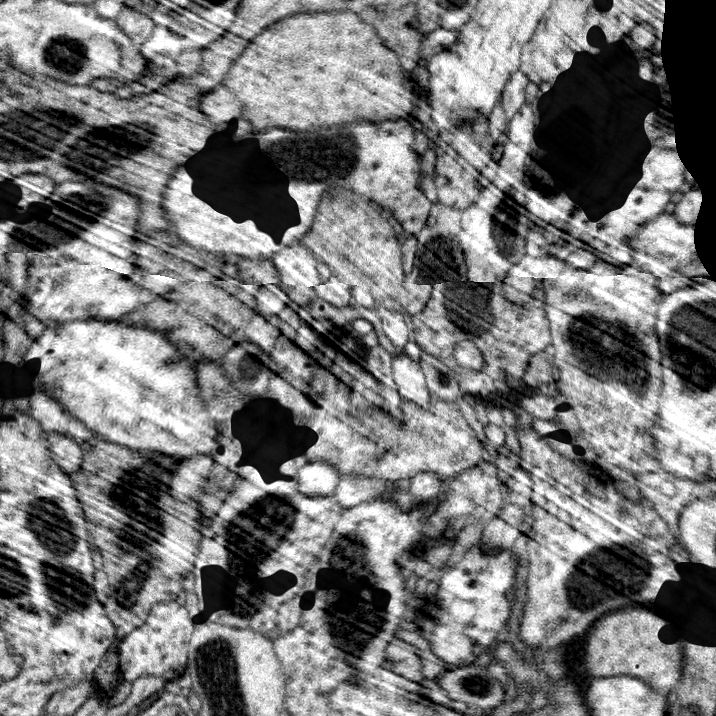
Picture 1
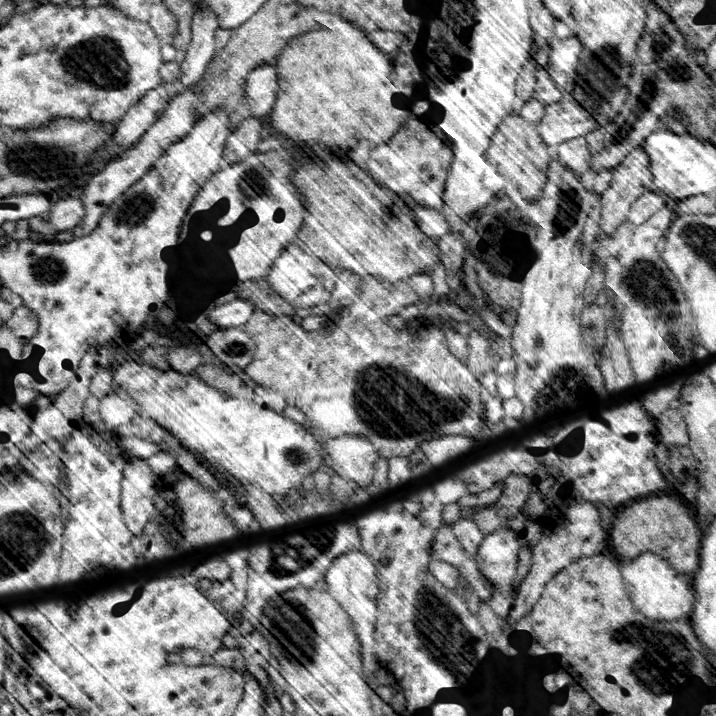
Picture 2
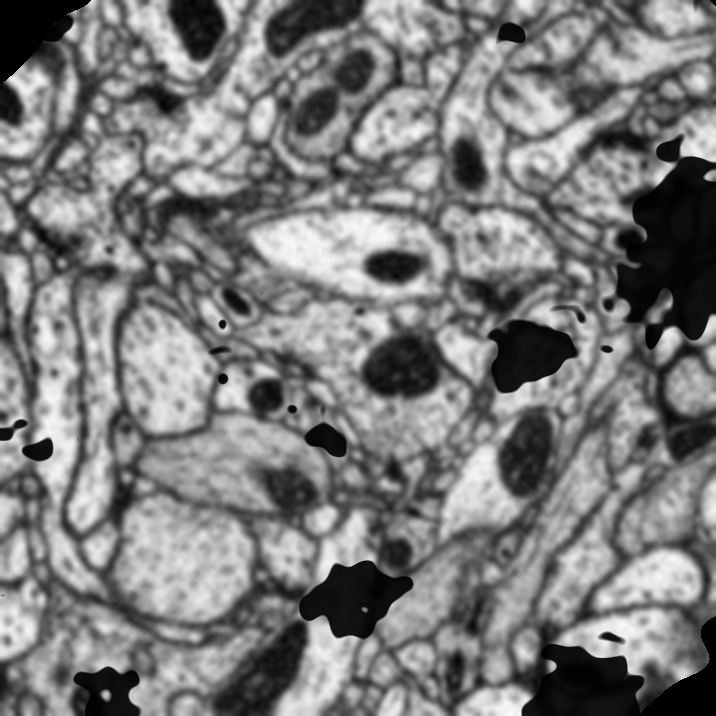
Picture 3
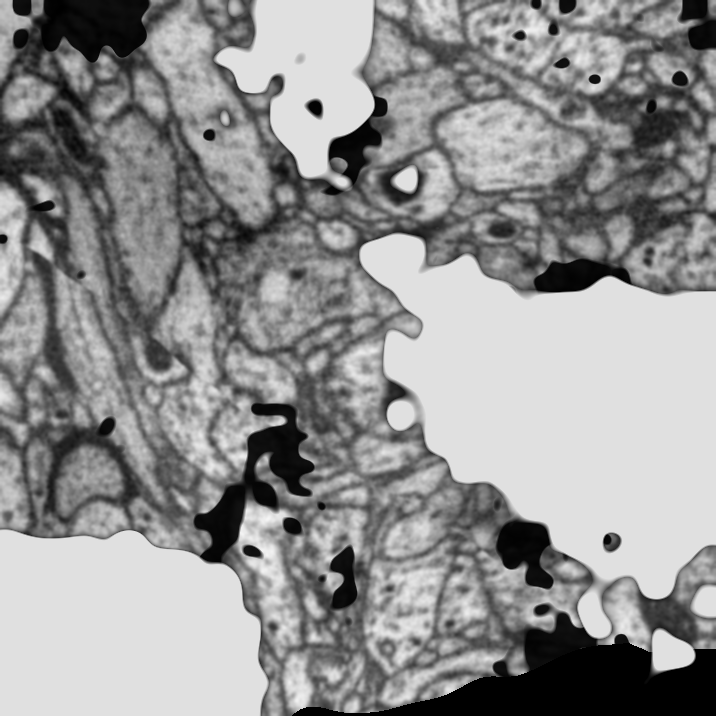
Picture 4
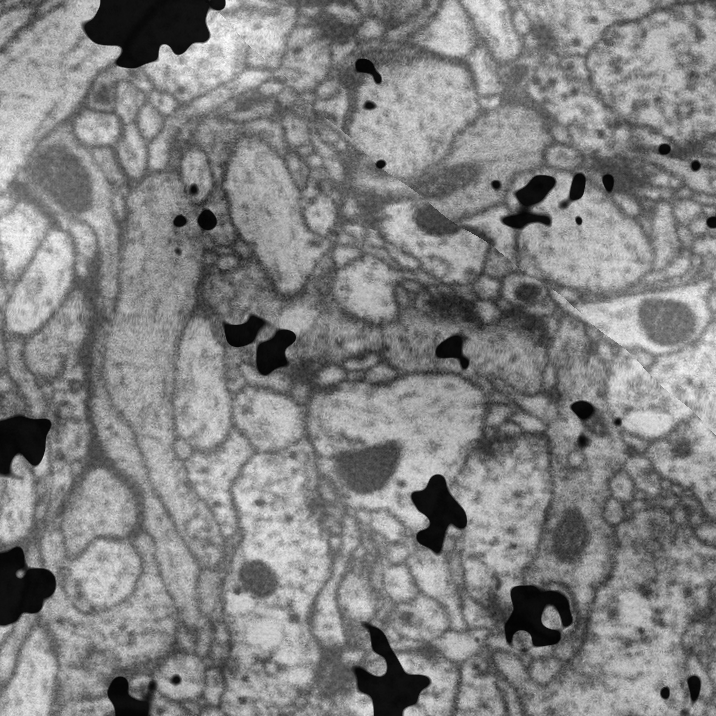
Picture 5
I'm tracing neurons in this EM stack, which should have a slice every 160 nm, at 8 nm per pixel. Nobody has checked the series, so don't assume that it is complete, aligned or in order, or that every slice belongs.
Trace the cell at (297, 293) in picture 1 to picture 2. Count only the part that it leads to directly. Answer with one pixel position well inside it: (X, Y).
(259, 292)

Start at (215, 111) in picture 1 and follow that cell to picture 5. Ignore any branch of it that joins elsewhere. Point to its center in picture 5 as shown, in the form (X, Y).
(449, 34)

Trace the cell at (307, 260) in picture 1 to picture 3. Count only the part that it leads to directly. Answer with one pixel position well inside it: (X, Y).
(257, 387)

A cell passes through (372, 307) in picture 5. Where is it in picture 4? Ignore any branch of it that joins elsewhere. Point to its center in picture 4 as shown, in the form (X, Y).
(340, 238)

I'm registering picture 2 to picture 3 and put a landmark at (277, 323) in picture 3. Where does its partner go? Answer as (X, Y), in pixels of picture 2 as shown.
(262, 356)

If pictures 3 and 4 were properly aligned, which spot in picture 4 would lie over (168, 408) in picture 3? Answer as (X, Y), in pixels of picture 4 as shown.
(451, 126)

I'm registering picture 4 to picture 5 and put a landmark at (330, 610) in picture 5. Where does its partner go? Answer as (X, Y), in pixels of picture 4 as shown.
(326, 544)

